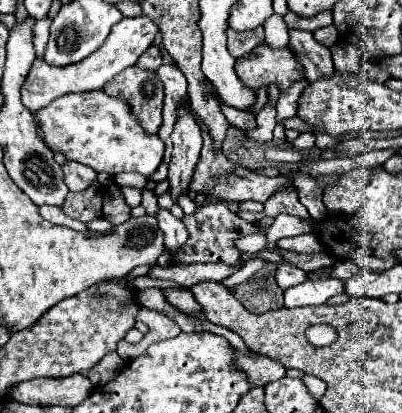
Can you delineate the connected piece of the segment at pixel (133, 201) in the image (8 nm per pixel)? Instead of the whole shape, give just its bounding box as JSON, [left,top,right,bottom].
[119,186,141,208]

